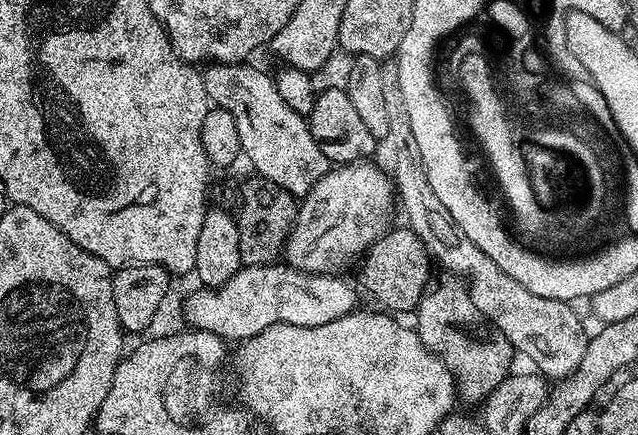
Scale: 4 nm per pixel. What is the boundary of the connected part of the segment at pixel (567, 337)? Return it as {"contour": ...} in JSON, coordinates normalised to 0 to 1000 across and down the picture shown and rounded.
{"contour":[[[602,138],[594,154],[597,163],[597,193],[602,195],[602,234],[610,271],[610,301],[603,308],[603,338],[607,329],[616,333],[619,379],[613,407],[625,460],[627,478],[638,499],[639,524],[660,549],[663,563],[674,582],[677,598],[694,609],[699,625],[721,637],[732,655],[735,687],[748,703],[748,715],[760,724],[763,738],[771,738],[798,779],[803,805],[809,814],[821,811],[834,830],[837,846],[853,869],[881,871],[890,867],[898,853],[908,848],[911,816],[917,816],[917,798],[923,782],[922,768],[914,768],[914,747],[900,720],[897,703],[886,692],[854,687],[854,678],[835,678],[835,669],[817,660],[810,641],[792,632],[716,513],[691,469],[691,457],[679,441],[671,421],[671,405],[665,398],[660,375],[660,352],[649,317],[647,290],[643,285],[635,225],[630,221],[625,149],[621,138]]]}

